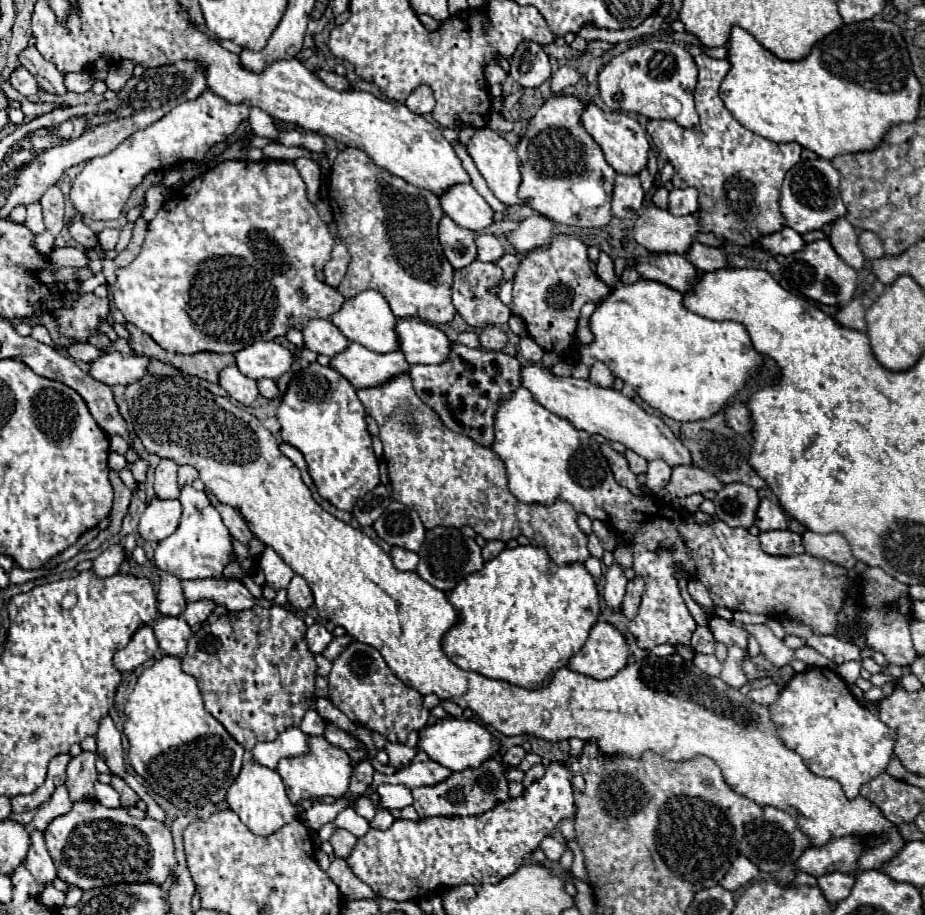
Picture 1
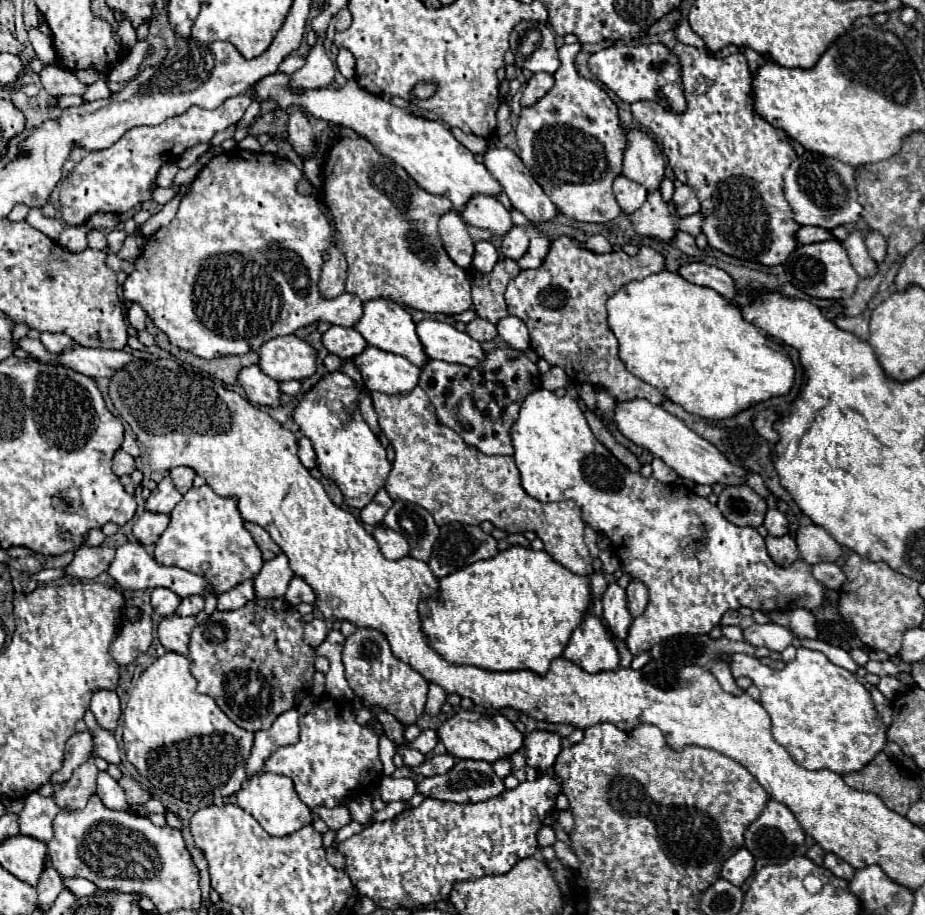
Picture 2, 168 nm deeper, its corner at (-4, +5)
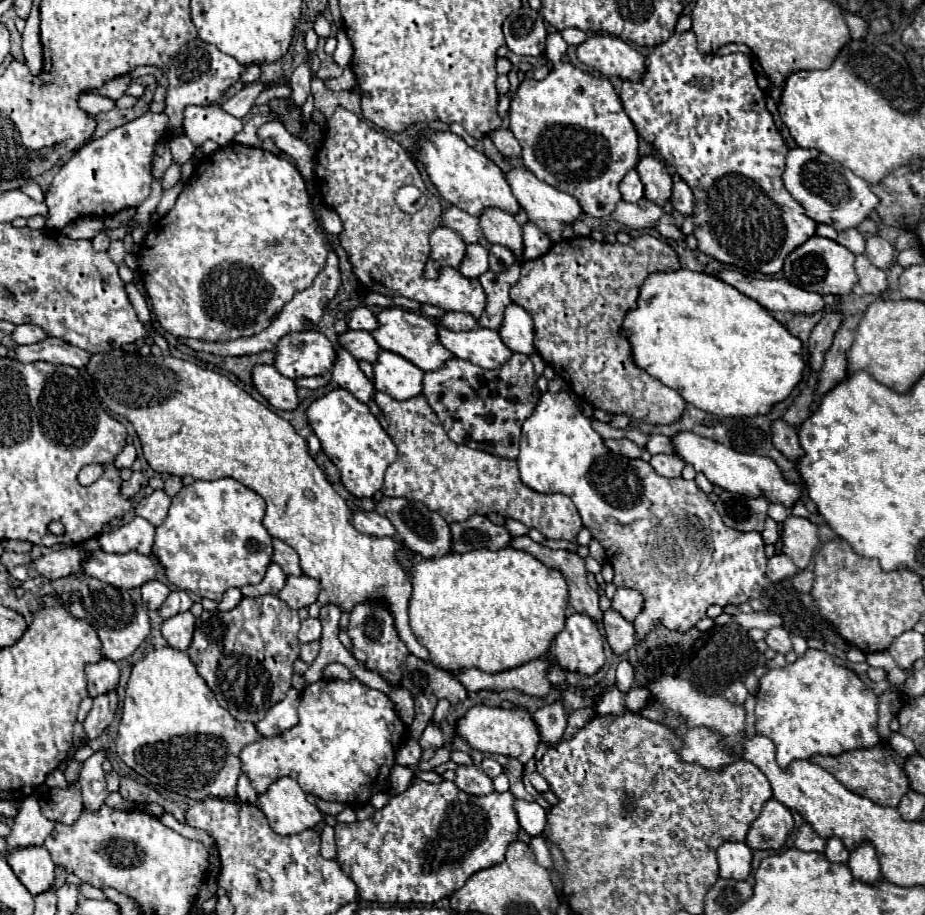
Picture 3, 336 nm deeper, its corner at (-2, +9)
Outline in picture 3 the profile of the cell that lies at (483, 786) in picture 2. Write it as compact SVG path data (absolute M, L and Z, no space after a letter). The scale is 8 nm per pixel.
M459 765L455 785L469 795L489 795L489 793L493 793L493 783L481 771L479 765Z

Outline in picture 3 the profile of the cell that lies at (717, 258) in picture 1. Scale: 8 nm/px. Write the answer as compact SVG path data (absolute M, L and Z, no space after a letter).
M663 215L659 221L657 221L657 231L661 233L661 237L665 239L683 239L683 233L675 227L675 221L671 215Z

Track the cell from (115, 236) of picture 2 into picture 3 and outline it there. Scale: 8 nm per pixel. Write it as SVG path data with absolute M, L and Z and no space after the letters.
M111 241L111 247L109 247L109 257L115 261L115 263L121 263L125 259L125 247L123 247L123 241Z

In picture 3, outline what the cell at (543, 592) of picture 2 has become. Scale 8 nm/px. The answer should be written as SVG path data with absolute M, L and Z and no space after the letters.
M513 547L501 551L477 549L469 553L447 553L445 557L421 559L411 569L413 595L409 599L409 623L417 641L429 651L437 669L461 671L481 669L485 673L501 673L515 669L527 661L539 659L551 649L555 635L565 627L567 583L555 569L547 569L541 561Z

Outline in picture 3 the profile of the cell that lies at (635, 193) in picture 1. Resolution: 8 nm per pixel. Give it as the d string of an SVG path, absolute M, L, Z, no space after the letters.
M631 169L625 175L625 179L621 181L619 187L621 187L623 199L629 201L629 203L637 203L643 197L643 183L641 183L641 179L639 179L639 175L637 175L635 169Z

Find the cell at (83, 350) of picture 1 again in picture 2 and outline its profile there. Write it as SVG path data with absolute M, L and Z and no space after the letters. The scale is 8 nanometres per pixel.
M41 333L39 339L45 345L45 349L51 351L51 353L63 353L63 349L73 349L75 347L75 341L71 341L71 337L67 337L67 335Z

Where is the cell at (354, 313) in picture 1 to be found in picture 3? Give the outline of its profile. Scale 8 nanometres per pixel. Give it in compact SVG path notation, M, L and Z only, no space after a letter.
M387 307L381 313L377 313L377 319L381 323L379 329L375 329L371 335L375 337L375 341L385 349L385 351L393 351L409 361L413 361L419 369L427 371L437 371L445 365L445 361L453 359L453 353L449 353L439 341L437 341L437 325L433 321L429 321L427 317L401 309L401 307Z

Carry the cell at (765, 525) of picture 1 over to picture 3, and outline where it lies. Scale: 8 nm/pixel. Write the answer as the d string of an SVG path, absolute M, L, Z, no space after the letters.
M767 517L767 521L765 521L765 529L763 529L761 537L763 537L765 545L775 545L779 541L779 525L771 517Z

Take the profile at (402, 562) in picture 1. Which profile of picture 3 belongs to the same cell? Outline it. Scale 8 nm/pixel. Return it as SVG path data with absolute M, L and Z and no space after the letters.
M375 509L373 511L353 511L351 525L365 535L375 535L375 537L395 535L395 527L391 525L391 521L385 515L377 513Z

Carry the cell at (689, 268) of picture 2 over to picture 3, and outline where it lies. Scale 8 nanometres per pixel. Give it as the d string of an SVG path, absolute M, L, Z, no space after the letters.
M721 271L717 275L773 313L783 311L791 315L813 315L825 307L819 293L799 289L785 279L753 279L737 271Z

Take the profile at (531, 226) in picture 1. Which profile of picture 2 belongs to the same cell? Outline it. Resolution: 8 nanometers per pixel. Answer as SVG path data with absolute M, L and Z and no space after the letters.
M511 227L511 231L501 241L501 253L513 261L523 257L529 249L529 235L525 227Z

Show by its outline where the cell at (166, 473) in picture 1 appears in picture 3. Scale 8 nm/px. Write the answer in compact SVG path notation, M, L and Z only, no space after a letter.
M153 491L151 497L143 497L137 507L135 507L135 515L137 517L143 517L147 519L151 525L159 527L163 523L163 519L167 517L167 511L169 511L169 505L171 505L171 499L167 497L165 491Z

